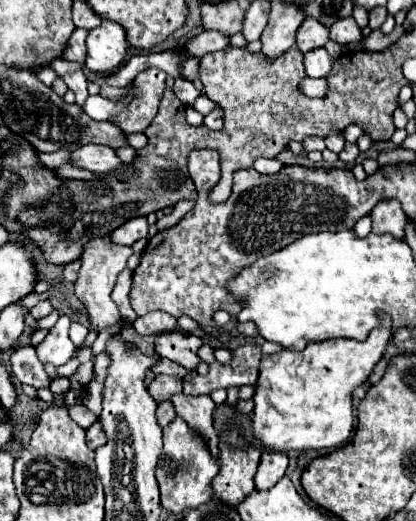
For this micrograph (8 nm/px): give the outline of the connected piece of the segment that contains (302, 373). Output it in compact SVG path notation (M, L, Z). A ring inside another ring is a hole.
M383 322L383 326L371 330L367 340L323 340L309 342L305 350L283 348L277 354L265 354L259 368L259 380L255 384L253 394L253 438L271 450L289 452L289 450L323 450L343 446L351 438L353 416L351 416L351 392L355 386L365 382L373 372L375 364L381 360L383 350L391 336L391 326Z

